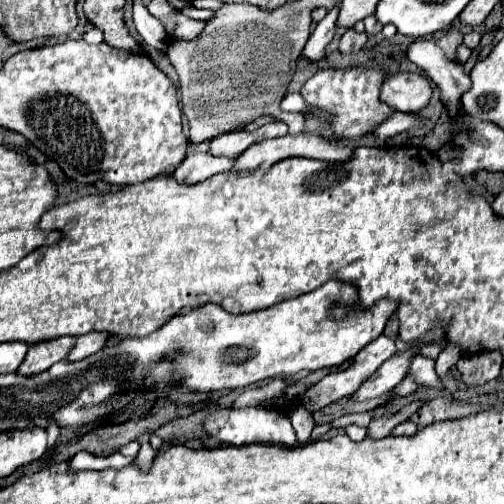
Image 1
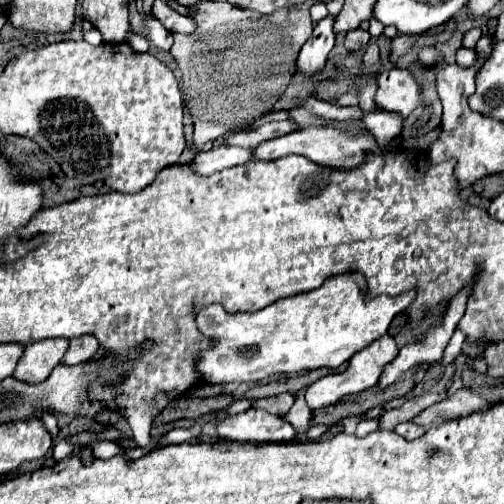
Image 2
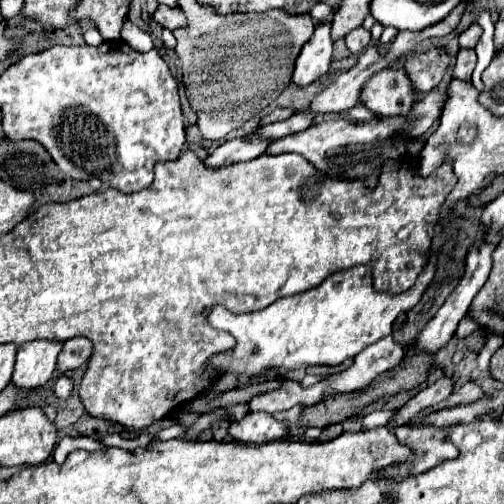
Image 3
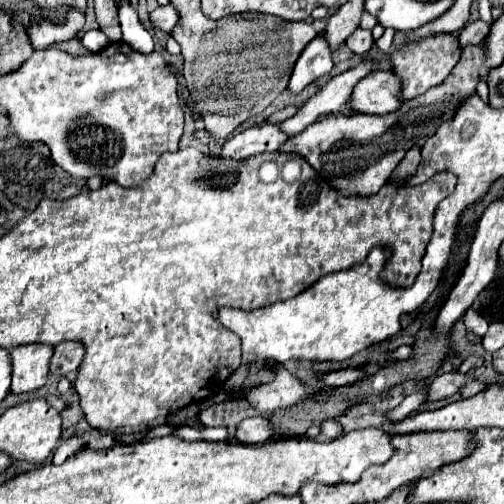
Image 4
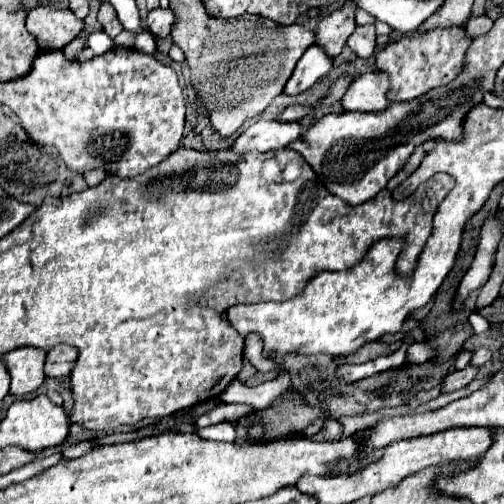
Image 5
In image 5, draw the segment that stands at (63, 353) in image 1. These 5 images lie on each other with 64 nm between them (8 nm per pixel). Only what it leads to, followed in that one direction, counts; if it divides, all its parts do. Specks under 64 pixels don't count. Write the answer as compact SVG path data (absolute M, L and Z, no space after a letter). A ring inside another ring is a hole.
M16 348L2 356L2 362L8 368L8 374L12 378L10 382L10 394L24 396L44 382L44 360L46 350L42 348Z

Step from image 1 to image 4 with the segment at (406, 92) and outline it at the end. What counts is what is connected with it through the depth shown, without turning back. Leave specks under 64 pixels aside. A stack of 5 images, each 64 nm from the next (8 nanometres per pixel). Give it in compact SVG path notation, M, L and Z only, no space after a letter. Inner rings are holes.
M376 70L366 74L352 90L348 106L364 114L396 112L400 106L400 80L390 70Z

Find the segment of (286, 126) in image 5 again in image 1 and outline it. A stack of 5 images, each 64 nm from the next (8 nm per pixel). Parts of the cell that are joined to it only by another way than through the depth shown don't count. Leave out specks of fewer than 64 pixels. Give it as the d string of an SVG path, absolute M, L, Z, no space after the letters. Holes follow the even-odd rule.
M198 152L198 154L190 154L182 160L182 164L176 168L174 176L180 182L186 184L198 184L218 172L230 170L232 168L232 160L236 160L236 156L214 156L212 152Z

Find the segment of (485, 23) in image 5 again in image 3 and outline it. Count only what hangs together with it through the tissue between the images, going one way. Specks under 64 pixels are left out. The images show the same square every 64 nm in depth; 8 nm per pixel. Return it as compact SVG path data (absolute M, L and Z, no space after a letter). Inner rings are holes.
M472 24L468 30L464 30L462 34L460 34L460 48L474 48L476 46L476 42L480 40L480 36L482 36L482 26L480 24Z

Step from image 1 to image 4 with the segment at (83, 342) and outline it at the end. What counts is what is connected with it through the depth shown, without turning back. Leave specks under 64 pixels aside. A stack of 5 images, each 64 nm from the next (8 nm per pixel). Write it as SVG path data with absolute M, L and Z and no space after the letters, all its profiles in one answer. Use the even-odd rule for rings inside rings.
M62 342L54 348L52 360L50 360L50 374L66 376L68 372L74 372L84 356L84 348L80 342Z

